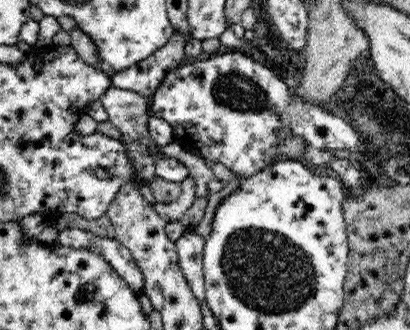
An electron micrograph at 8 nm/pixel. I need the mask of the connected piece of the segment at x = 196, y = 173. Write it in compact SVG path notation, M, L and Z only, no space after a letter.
M174 142L159 145L157 152L159 152L160 157L174 158L189 168L190 175L195 180L195 197L210 198L224 187L223 182L218 180L204 159L182 145Z

